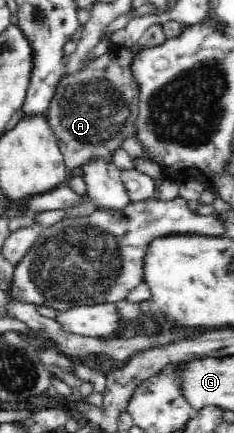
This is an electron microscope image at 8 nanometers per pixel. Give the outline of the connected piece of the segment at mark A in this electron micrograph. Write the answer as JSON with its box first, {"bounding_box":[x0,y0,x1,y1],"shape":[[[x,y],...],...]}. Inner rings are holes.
{"bounding_box":[46,24,166,170],"shape":[[[152,24],[132,47],[111,48],[99,58],[86,64],[86,68],[65,73],[60,78],[54,98],[51,100],[46,121],[62,151],[67,170],[86,165],[88,161],[112,162],[114,150],[122,146],[124,140],[138,133],[139,79],[135,78],[132,66],[136,56],[144,49],[163,45],[166,36],[162,24]]]}

